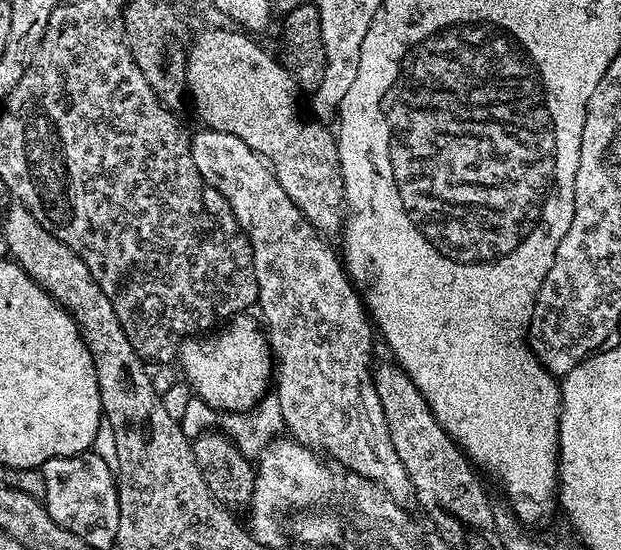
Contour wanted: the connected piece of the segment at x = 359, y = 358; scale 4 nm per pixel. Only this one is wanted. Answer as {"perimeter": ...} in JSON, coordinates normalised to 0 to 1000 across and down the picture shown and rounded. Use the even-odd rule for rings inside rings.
{"perimeter":[[[325,231],[320,236],[314,249],[311,244],[304,251],[309,296],[316,296],[316,311],[322,311],[325,327],[333,336],[340,336],[349,351],[361,358],[374,384],[374,391],[380,398],[383,415],[395,424],[403,438],[403,455],[406,456],[409,491],[412,493],[412,515],[415,516],[412,555],[414,560],[422,560],[424,578],[420,576],[420,582],[425,585],[425,598],[432,607],[438,647],[444,658],[444,693],[448,685],[444,720],[451,733],[459,785],[472,795],[475,802],[483,804],[485,809],[496,811],[507,824],[549,845],[551,851],[564,855],[565,860],[578,860],[581,867],[591,867],[604,882],[612,884],[617,896],[623,896],[634,911],[654,915],[655,909],[659,913],[667,902],[667,887],[657,871],[657,856],[651,856],[651,842],[644,842],[644,827],[638,827],[638,813],[631,813],[631,791],[625,791],[625,769],[618,769],[618,740],[612,740],[612,718],[605,718],[605,704],[602,702],[602,682],[596,655],[602,649],[605,600],[593,575],[593,564],[585,542],[580,538],[578,527],[576,533],[570,527],[573,524],[572,513],[560,502],[546,462],[539,455],[536,460],[525,447],[527,433],[514,424],[510,416],[504,416],[494,395],[477,376],[477,369],[470,369],[470,362],[464,362],[464,355],[457,355],[457,340],[451,340],[441,309],[435,305],[424,287],[406,275],[406,267],[399,267],[399,260],[393,260],[380,245],[367,245],[346,235]]]}

